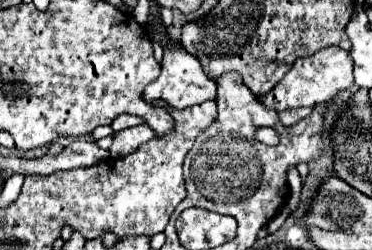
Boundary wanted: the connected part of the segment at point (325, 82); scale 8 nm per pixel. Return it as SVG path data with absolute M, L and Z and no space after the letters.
M325 47L309 57L297 59L291 69L285 73L285 77L265 95L259 95L257 99L275 111L295 109L295 107L315 107L323 101L329 101L339 91L349 89L353 85L353 61L349 53L341 47Z

